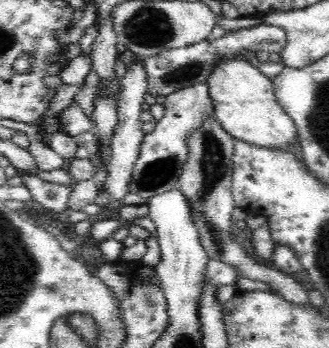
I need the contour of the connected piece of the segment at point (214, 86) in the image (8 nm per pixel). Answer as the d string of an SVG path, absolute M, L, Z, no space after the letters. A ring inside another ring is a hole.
M220 57L207 82L214 114L236 140L263 149L290 151L299 138L296 124L279 104L274 83L245 57Z

